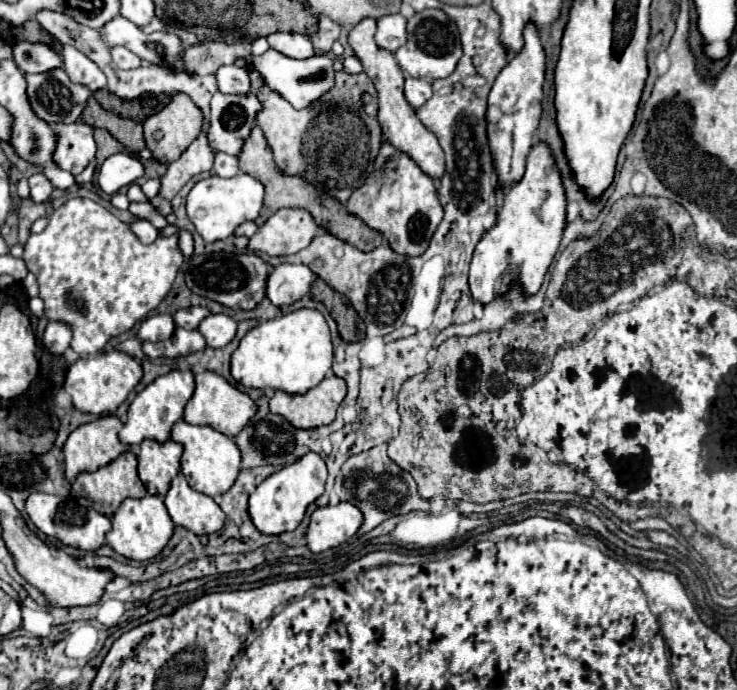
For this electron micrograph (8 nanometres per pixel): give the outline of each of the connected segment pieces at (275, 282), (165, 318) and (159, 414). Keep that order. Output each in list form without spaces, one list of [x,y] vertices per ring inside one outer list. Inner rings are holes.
[[[283,263],[273,267],[273,271],[269,273],[265,293],[267,299],[277,307],[291,305],[309,293],[313,281],[315,281],[315,273],[309,267]]]
[[[151,315],[139,327],[141,341],[161,341],[169,339],[175,331],[175,321],[169,315]]]
[[[173,369],[171,373],[157,377],[141,393],[137,393],[133,403],[129,405],[127,421],[119,431],[119,439],[131,447],[139,447],[143,439],[157,439],[159,443],[165,443],[171,437],[173,425],[183,419],[183,409],[187,401],[193,397],[193,391],[195,391],[195,375],[189,369],[185,371]]]

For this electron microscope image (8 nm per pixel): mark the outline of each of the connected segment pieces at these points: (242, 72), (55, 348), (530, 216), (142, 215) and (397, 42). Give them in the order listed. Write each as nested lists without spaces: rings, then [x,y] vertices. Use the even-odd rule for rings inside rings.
[[[223,65],[215,73],[217,87],[221,93],[245,93],[249,91],[249,75],[245,67]]]
[[[49,321],[43,337],[43,345],[47,351],[55,355],[63,355],[71,341],[71,327],[65,321]]]
[[[537,143],[527,157],[523,179],[513,185],[497,213],[495,225],[481,237],[469,269],[469,287],[475,301],[487,305],[505,295],[513,283],[521,285],[521,295],[535,295],[557,253],[565,229],[565,191],[557,165],[547,143]]]
[[[145,201],[145,203],[131,203],[131,205],[129,205],[129,213],[135,215],[137,219],[145,219],[145,221],[153,223],[157,229],[167,225],[165,217],[163,217],[163,215],[149,203],[149,201]]]
[[[401,13],[385,15],[377,19],[377,33],[375,33],[377,45],[395,53],[397,47],[405,43],[405,25],[407,25],[407,19]]]

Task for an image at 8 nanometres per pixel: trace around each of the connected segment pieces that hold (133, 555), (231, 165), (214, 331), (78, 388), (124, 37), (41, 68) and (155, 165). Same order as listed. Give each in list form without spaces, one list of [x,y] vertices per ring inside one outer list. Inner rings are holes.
[[[145,495],[141,499],[125,499],[113,515],[113,529],[107,535],[107,543],[123,557],[133,561],[149,561],[157,557],[169,543],[175,525],[159,495]]]
[[[215,153],[213,171],[215,171],[219,177],[233,177],[233,175],[237,175],[237,173],[239,173],[237,157],[225,155],[225,153]]]
[[[217,313],[217,315],[209,315],[207,319],[203,319],[199,329],[201,329],[201,335],[207,339],[207,347],[219,349],[233,341],[237,323],[229,315]]]
[[[123,351],[99,353],[95,357],[81,357],[69,369],[65,377],[65,391],[73,397],[73,405],[79,411],[93,415],[109,415],[115,413],[117,407],[127,399],[127,395],[141,381],[143,369],[141,365]]]
[[[117,15],[103,25],[103,39],[109,47],[125,47],[151,63],[173,63],[173,69],[183,69],[181,41],[169,33],[143,33],[141,27]]]
[[[21,41],[13,47],[13,61],[23,73],[47,73],[63,67],[63,57],[45,43]]]
[[[149,159],[149,161],[145,163],[145,175],[141,177],[139,185],[141,185],[141,183],[145,183],[147,179],[161,177],[165,171],[167,171],[167,165],[165,165],[165,163],[159,163],[159,161],[155,161],[155,159]]]

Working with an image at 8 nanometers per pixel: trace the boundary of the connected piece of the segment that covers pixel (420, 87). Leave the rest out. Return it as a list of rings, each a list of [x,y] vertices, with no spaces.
[[[415,77],[405,79],[405,97],[415,109],[425,105],[431,99],[431,95],[433,95],[433,89],[431,89],[429,81],[415,79]]]

